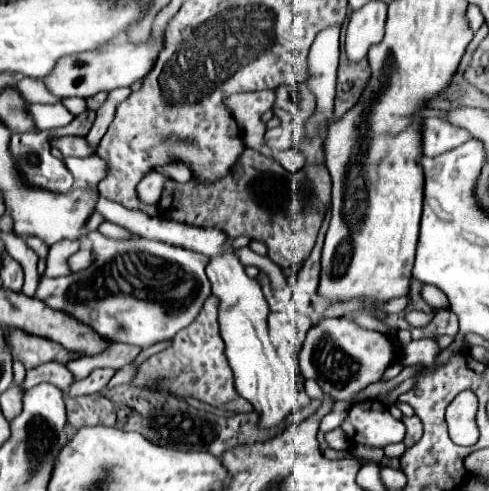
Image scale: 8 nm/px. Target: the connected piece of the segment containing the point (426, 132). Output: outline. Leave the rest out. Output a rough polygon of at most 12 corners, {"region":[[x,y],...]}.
{"region":[[438,117],[420,123],[422,153],[444,153],[468,141],[468,131]]}

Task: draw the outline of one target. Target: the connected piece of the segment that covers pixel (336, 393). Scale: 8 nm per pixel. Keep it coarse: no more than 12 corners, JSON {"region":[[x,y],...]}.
{"region":[[348,319],[320,321],[300,351],[304,379],[352,403],[398,353]]}

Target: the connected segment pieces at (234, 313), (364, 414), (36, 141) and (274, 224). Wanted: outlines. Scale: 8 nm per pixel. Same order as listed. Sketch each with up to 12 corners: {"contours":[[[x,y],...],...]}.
{"contours":[[[234,255],[206,275],[236,391],[278,425],[298,407],[270,309]],[[378,399],[350,407],[340,429],[352,443],[386,447],[404,423]],[[96,111],[50,131],[12,133],[10,149],[22,175],[64,193],[74,177],[50,153],[50,139],[86,135]],[[246,149],[204,187],[168,179],[158,217],[266,243],[298,265],[330,205],[324,165]]]}

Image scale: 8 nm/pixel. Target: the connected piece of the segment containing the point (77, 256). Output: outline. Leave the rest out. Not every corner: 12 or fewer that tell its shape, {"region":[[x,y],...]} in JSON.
{"region":[[88,249],[76,251],[68,259],[72,271],[82,271],[94,263]]}

